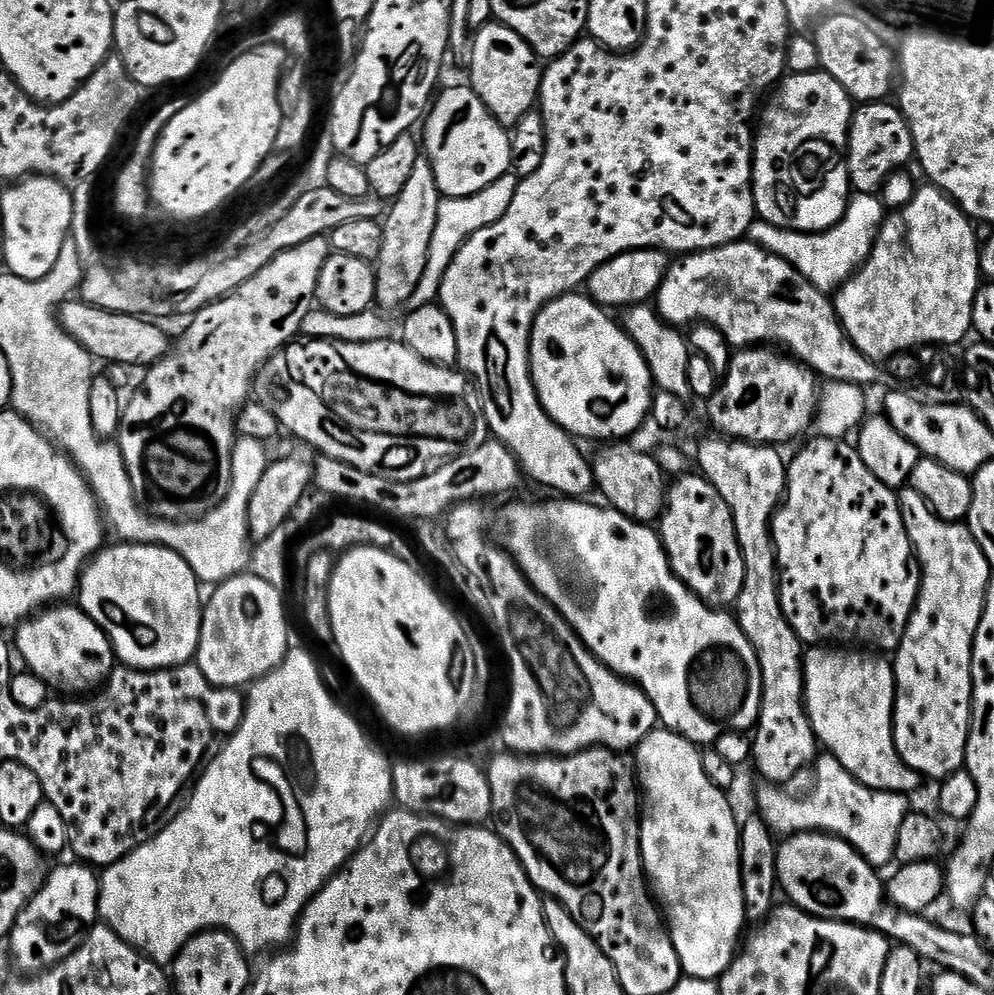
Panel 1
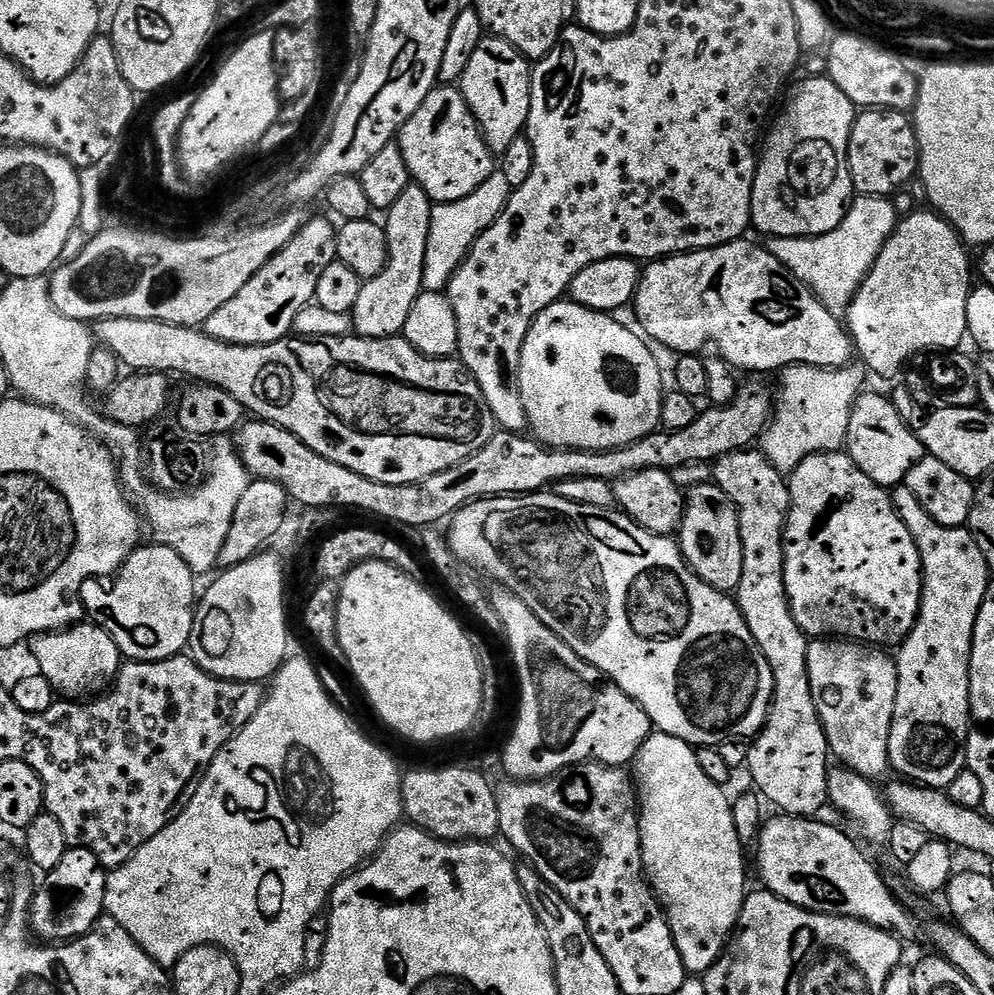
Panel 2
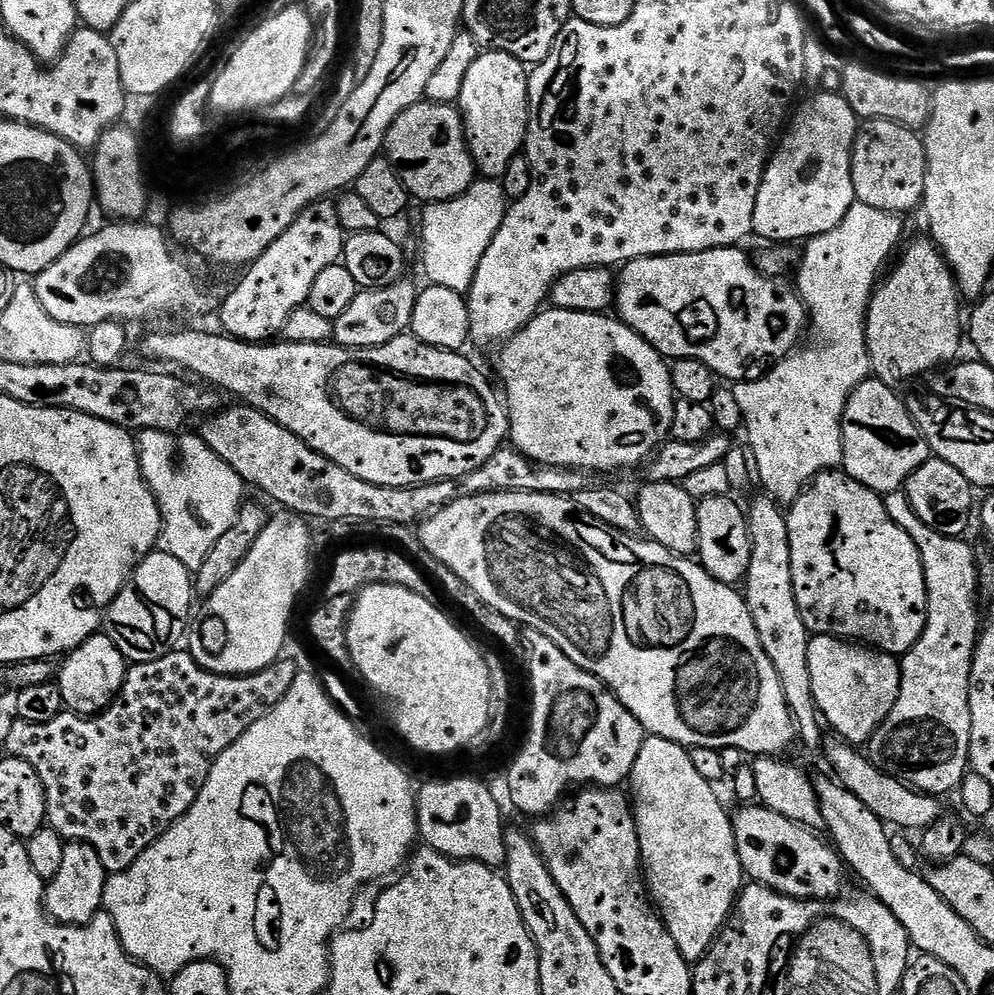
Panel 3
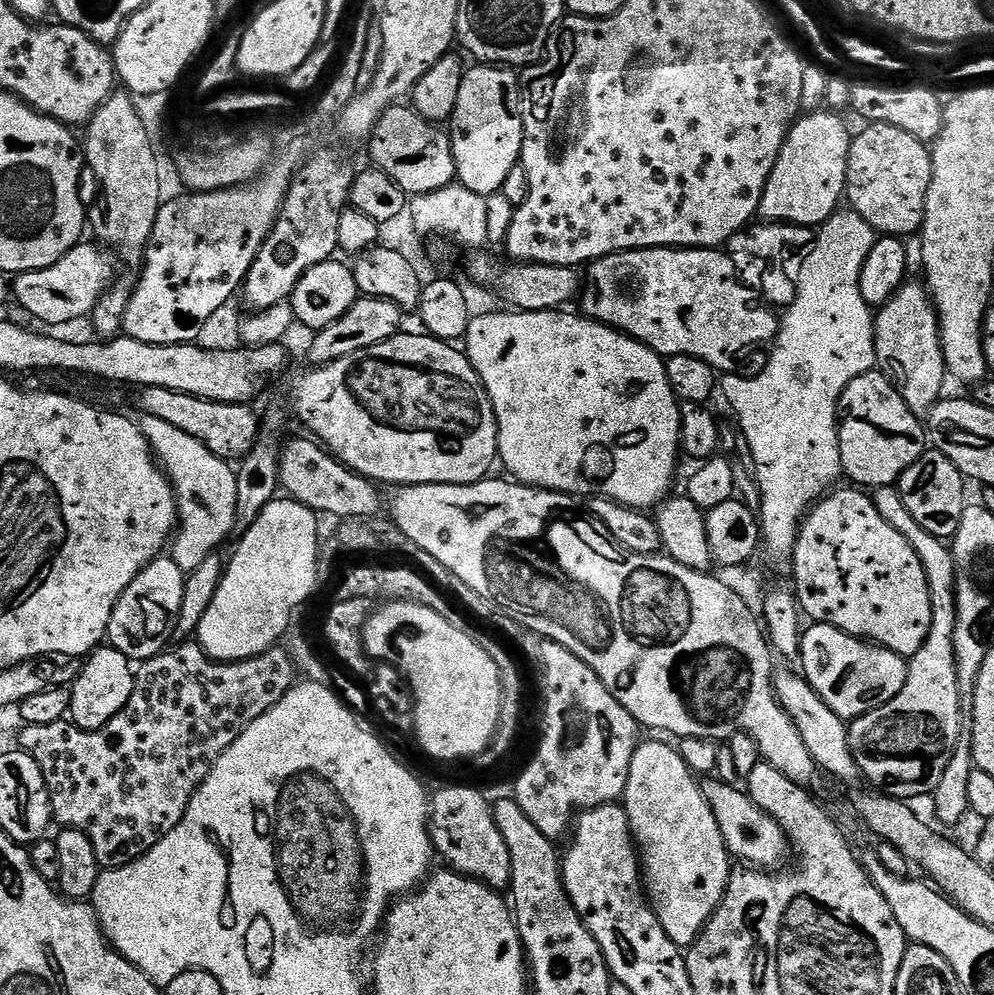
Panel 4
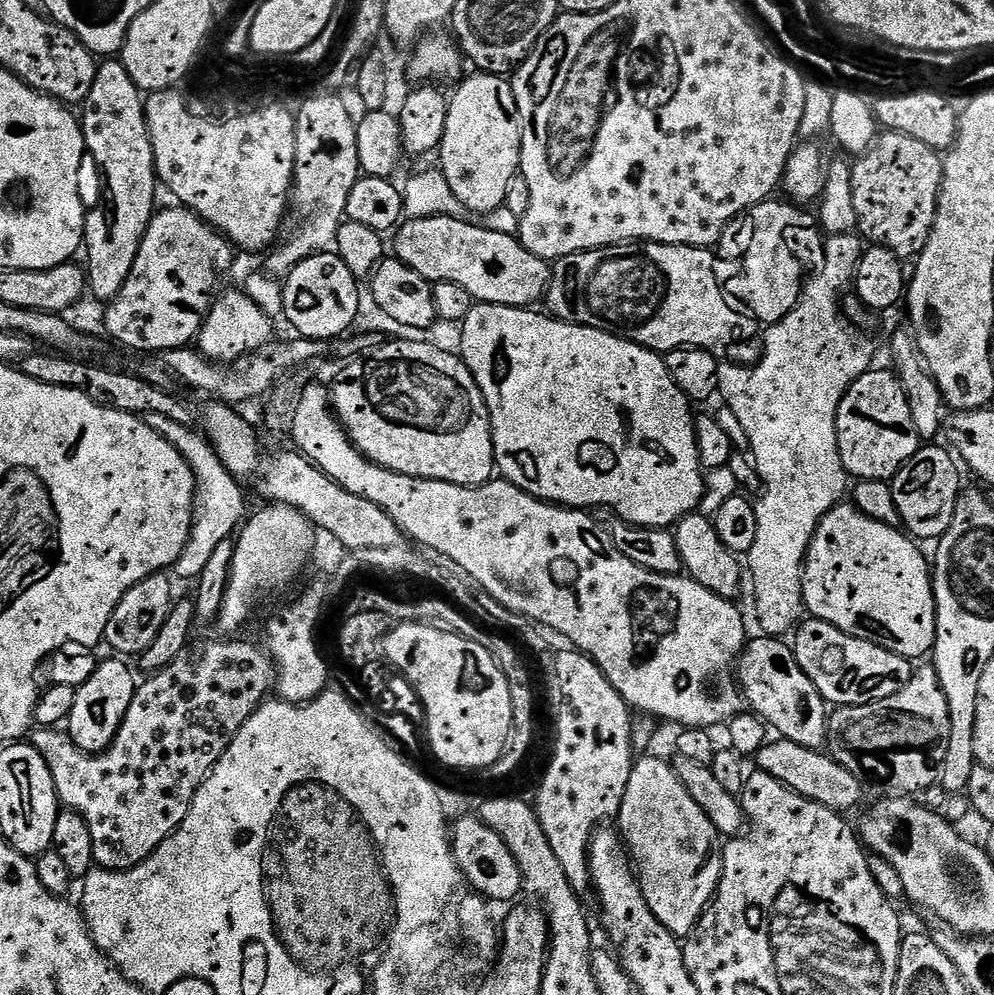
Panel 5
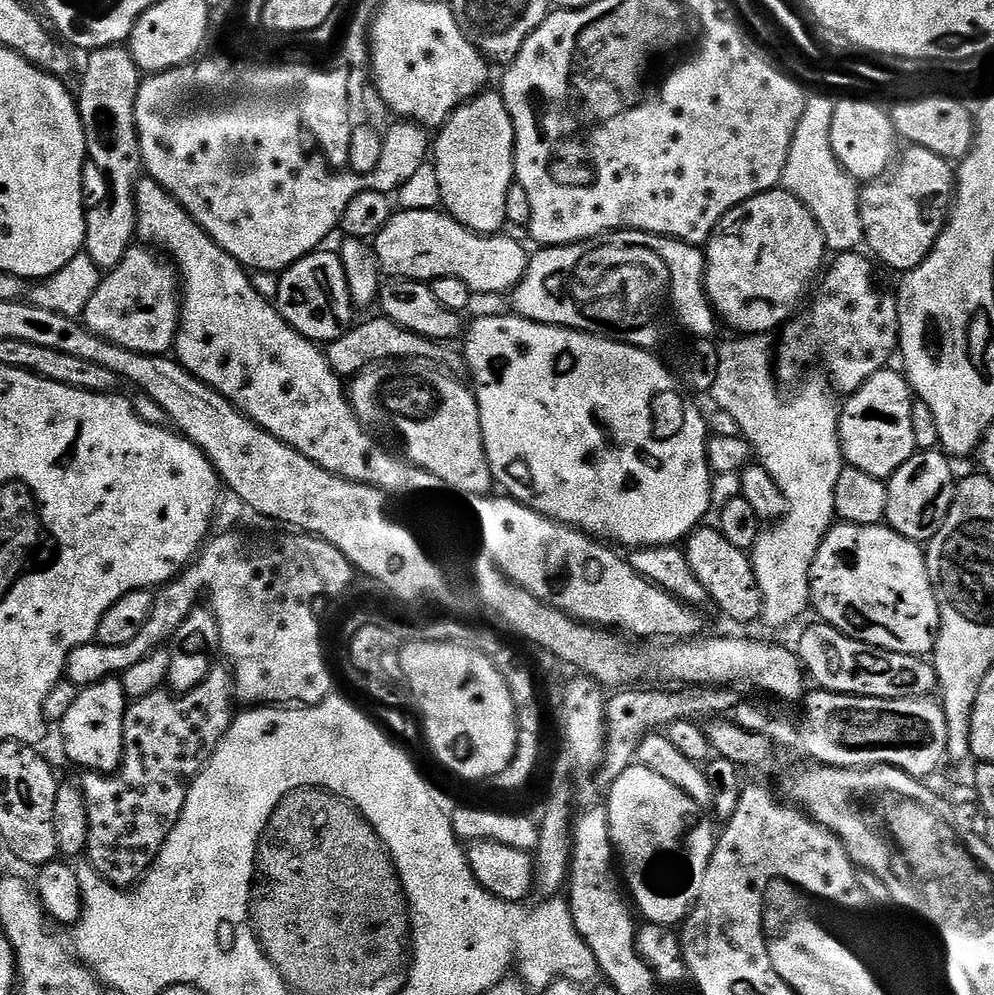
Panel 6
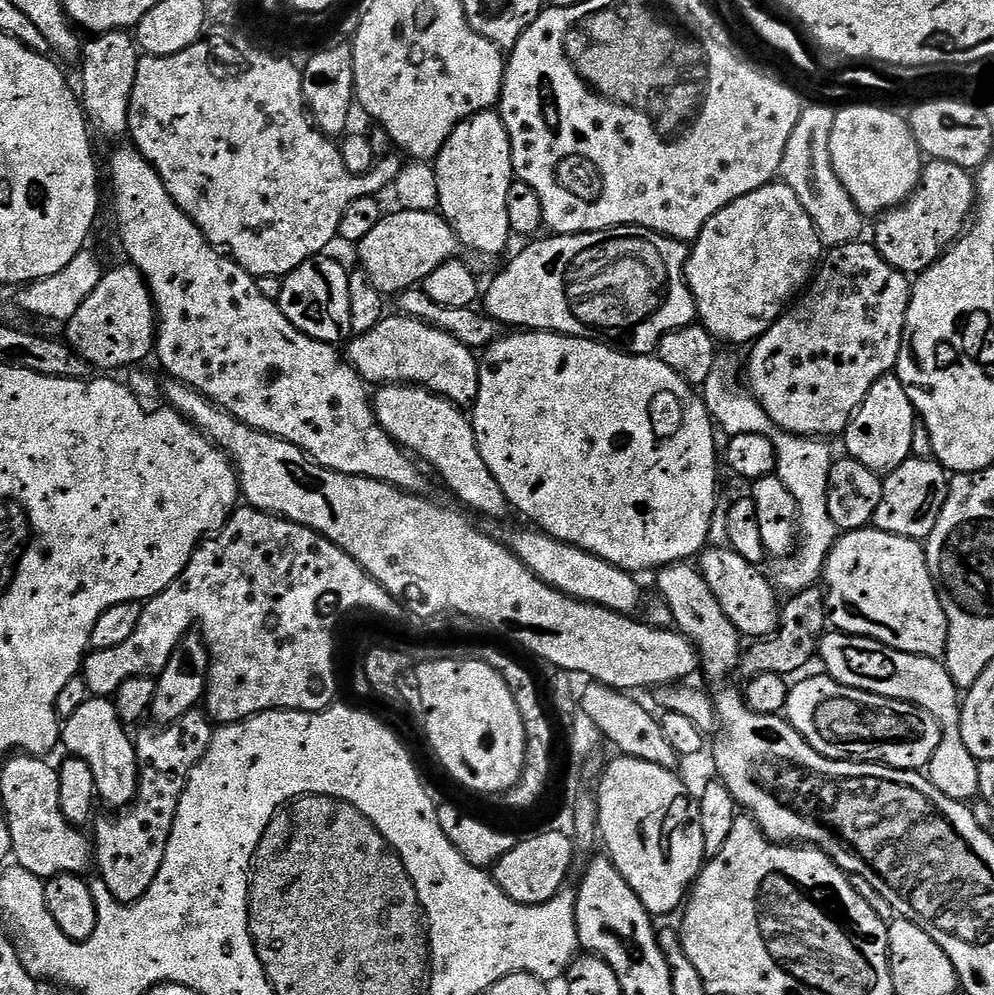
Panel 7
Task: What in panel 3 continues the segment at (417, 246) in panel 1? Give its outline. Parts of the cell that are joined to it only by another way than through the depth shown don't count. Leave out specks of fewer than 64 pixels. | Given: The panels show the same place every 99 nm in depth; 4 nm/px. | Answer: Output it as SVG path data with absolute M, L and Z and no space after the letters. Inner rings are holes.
M408 278L385 288L357 291L354 302L332 321L332 340L344 348L373 348L405 335L412 327L417 291L417 285L412 285Z

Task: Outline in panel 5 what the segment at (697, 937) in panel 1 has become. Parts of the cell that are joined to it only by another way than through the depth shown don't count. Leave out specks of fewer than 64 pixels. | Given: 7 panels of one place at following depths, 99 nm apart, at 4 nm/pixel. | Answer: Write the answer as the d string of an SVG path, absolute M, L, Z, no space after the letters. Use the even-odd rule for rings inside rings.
M653 754L637 759L632 765L630 782L622 798L618 831L627 847L634 871L640 882L640 889L658 922L677 938L686 938L694 930L700 915L708 909L716 888L720 884L720 857L722 837L716 827L706 818L702 806L686 794L686 786L678 782L676 771L666 759L659 760Z

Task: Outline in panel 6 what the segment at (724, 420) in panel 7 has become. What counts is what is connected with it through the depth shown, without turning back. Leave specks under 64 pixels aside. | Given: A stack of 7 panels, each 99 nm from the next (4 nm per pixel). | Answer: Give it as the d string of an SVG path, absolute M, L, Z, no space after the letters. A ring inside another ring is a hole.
M741 335L736 340L728 340L723 345L719 345L718 351L718 378L714 378L714 386L712 387L710 396L711 399L716 399L716 404L736 423L735 431L747 440L752 448L755 459L758 464L769 472L770 476L777 484L779 490L785 495L787 508L780 519L776 520L771 526L765 527L761 531L760 536L754 542L754 546L750 550L750 559L752 561L752 569L754 570L754 578L758 582L758 590L762 594L762 610L760 611L760 620L763 623L768 623L772 628L784 628L787 624L792 624L804 611L809 611L812 595L810 594L810 570L814 566L814 558L818 554L818 546L822 546L822 542L826 538L826 534L834 526L834 521L837 519L836 507L834 506L834 488L838 486L838 474L842 474L844 469L844 451L840 449L840 408L838 407L837 393L823 379L812 380L797 396L783 396L780 393L781 385L778 383L777 377L774 375L774 344L767 335L762 336L746 336Z

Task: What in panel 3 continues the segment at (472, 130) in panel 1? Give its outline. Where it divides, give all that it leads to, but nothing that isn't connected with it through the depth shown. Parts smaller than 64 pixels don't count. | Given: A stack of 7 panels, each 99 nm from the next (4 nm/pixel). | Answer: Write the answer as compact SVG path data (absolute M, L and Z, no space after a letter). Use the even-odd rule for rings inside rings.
M425 98L419 104L402 110L402 114L398 114L398 118L394 118L390 126L388 136L384 139L383 151L390 163L398 170L408 195L413 201L424 200L423 202L428 204L437 204L443 200L453 200L455 196L464 193L478 176L476 163L472 161L472 155L468 149L464 120L455 103L437 104L435 100Z

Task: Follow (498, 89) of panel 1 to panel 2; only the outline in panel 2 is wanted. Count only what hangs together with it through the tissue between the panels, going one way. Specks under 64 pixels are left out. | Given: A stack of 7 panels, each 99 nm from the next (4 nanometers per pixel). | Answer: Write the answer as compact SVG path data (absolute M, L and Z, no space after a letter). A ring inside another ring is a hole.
M489 35L474 50L466 65L466 74L458 82L460 93L466 98L478 126L482 130L488 149L503 154L514 138L525 135L530 114L532 69L528 57L501 36Z

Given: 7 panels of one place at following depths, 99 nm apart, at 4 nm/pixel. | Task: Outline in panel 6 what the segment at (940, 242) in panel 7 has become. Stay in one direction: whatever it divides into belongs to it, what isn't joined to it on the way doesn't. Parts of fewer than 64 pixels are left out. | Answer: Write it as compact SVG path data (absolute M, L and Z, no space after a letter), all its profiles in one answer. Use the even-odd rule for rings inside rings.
M925 148L905 149L880 179L869 180L859 189L863 243L896 274L912 272L928 257L948 223L956 195L956 172L949 161Z

